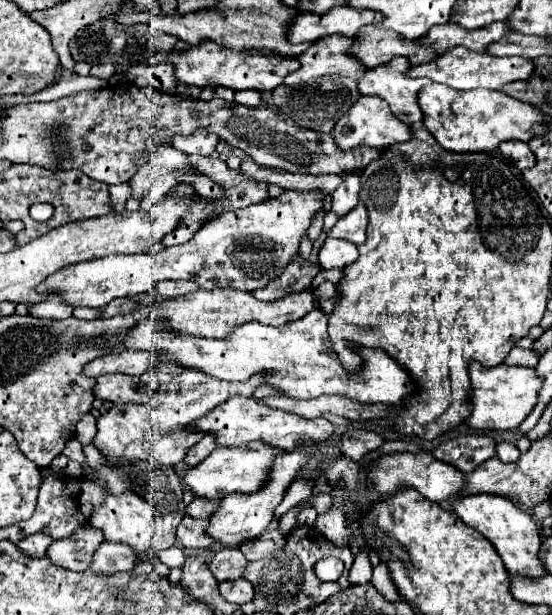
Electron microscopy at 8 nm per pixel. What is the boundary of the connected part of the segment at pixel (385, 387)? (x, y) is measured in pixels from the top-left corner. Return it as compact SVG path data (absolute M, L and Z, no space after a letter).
M312 310L304 318L282 328L246 322L242 326L234 326L226 338L202 338L176 332L168 328L164 320L150 316L130 328L128 336L122 340L122 346L116 350L146 350L156 354L156 360L174 360L184 368L202 370L204 374L210 374L218 380L248 380L252 374L264 374L268 386L290 398L318 398L322 394L338 394L362 404L382 402L398 406L408 394L412 394L412 378L408 378L404 368L396 366L396 362L392 362L392 358L388 358L388 354L382 350L364 350L364 362L368 362L368 366L364 366L364 374L360 378L344 374L344 368L330 346L326 326L328 316L322 310Z

